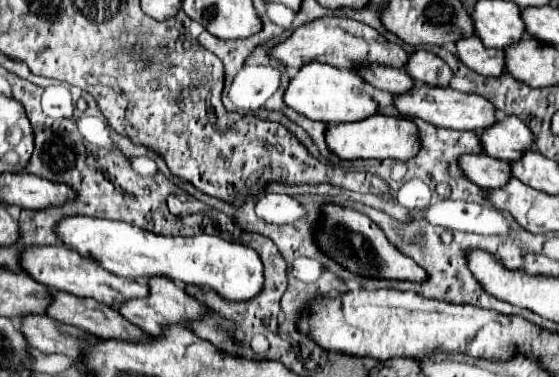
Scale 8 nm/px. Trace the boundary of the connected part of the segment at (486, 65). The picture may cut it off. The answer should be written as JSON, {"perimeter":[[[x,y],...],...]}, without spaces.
{"perimeter":[[[477,36],[457,42],[457,58],[483,76],[501,76],[505,72],[505,50],[485,48]]]}

